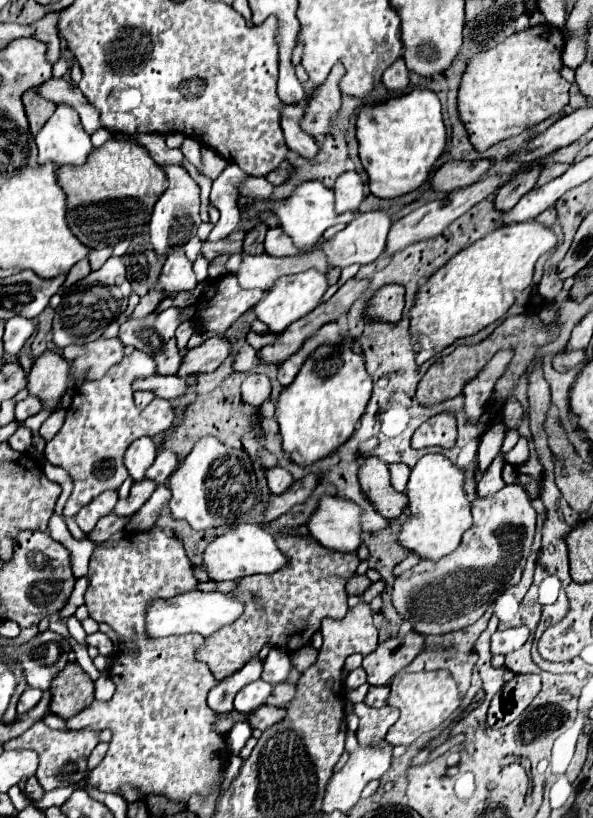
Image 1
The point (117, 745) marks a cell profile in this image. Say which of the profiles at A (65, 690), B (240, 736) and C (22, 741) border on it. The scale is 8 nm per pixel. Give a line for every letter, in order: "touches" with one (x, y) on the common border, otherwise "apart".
A: touches (80, 711)
B: touches (226, 744)
C: touches (84, 728)

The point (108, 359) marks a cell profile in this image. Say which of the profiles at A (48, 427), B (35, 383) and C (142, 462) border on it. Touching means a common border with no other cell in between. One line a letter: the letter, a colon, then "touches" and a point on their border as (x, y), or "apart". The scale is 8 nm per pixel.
A: apart
B: touches (67, 361)
C: apart

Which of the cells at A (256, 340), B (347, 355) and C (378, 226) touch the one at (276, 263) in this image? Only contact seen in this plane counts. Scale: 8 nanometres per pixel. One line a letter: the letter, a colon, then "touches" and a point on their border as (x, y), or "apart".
A: apart
B: apart
C: touches (325, 254)

